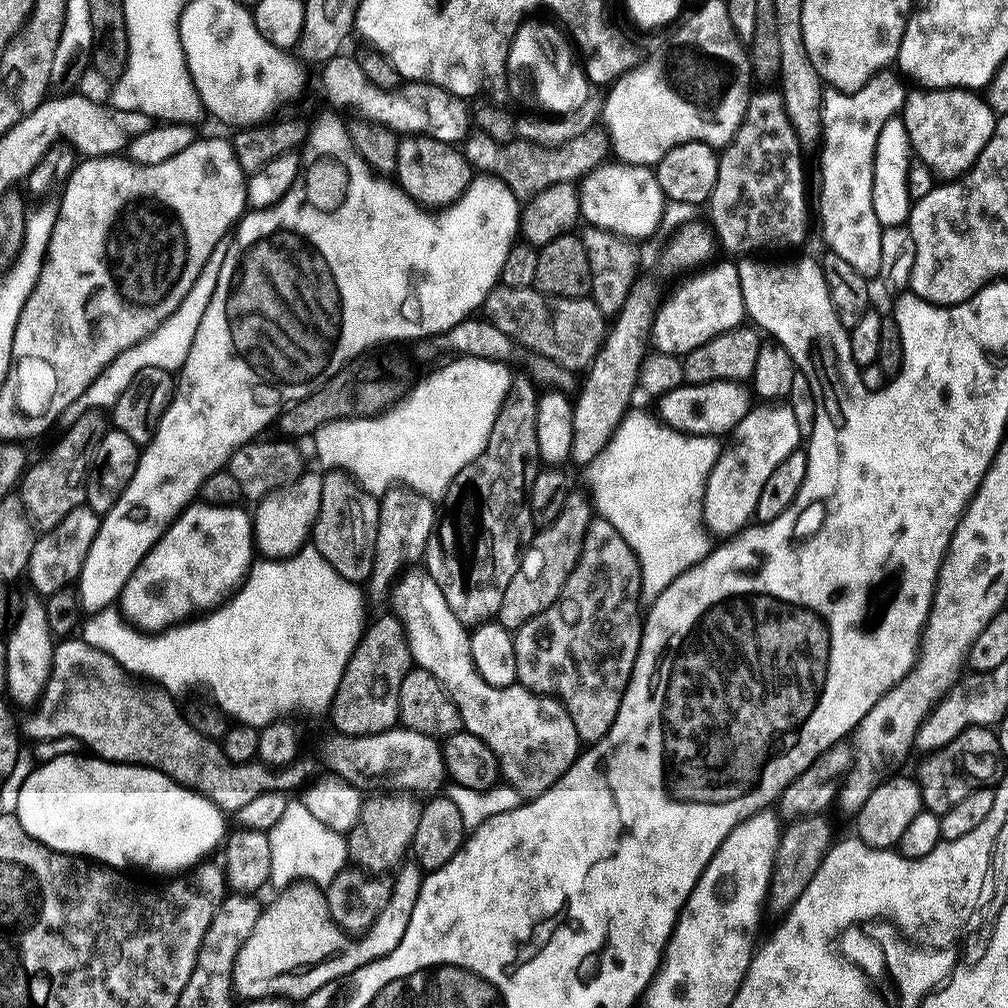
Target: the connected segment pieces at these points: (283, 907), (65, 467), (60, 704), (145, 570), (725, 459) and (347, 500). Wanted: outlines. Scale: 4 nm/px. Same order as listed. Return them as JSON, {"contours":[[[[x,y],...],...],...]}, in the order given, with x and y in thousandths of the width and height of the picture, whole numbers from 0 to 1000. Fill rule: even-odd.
{"contours":[[[[296,875],[291,879],[284,881],[282,884],[277,886],[278,889],[274,894],[271,895],[270,898],[263,900],[261,904],[258,906],[258,911],[254,918],[252,919],[252,923],[248,927],[248,931],[244,933],[240,942],[236,950],[234,951],[234,958],[232,962],[232,966],[230,967],[230,974],[235,985],[238,984],[242,987],[241,991],[243,993],[247,992],[261,992],[263,990],[291,990],[290,988],[298,988],[297,990],[305,990],[310,987],[311,984],[314,984],[319,978],[323,978],[324,976],[329,976],[333,974],[333,971],[336,968],[341,968],[341,970],[348,969],[349,965],[354,964],[360,956],[364,956],[366,952],[374,952],[375,950],[379,950],[382,946],[382,941],[378,940],[369,940],[369,933],[368,928],[361,927],[356,931],[348,931],[344,926],[338,924],[336,920],[329,914],[329,906],[327,904],[326,894],[321,894],[321,889],[316,880],[313,880],[311,877],[305,875]]],[[[98,408],[83,409],[74,414],[67,425],[67,430],[52,444],[52,449],[45,456],[40,456],[36,461],[25,467],[18,480],[18,491],[24,509],[37,529],[43,530],[54,526],[69,506],[80,503],[83,500],[83,478],[81,473],[86,469],[89,459],[89,449],[93,443],[92,438],[87,438],[87,433],[95,435],[100,432],[105,421]]],[[[82,633],[61,634],[52,644],[52,664],[35,699],[36,707],[26,711],[24,718],[22,714],[23,729],[32,734],[72,730],[98,753],[151,762],[165,768],[174,778],[198,786],[226,808],[273,782],[297,783],[303,777],[306,762],[299,756],[275,762],[261,756],[228,756],[217,737],[198,728],[191,715],[166,698],[162,689],[146,690],[127,679],[127,675],[128,668],[109,649],[89,641]]],[[[191,498],[172,516],[117,592],[118,602],[134,622],[162,625],[186,616],[193,603],[209,604],[219,594],[218,587],[229,588],[241,576],[252,559],[252,516],[240,505]]],[[[754,399],[743,404],[742,409],[724,429],[726,441],[719,443],[710,453],[710,460],[704,466],[702,477],[698,483],[698,523],[707,533],[725,534],[743,523],[750,511],[752,494],[756,490],[756,482],[766,469],[784,449],[795,443],[796,434],[792,419],[788,416],[788,407],[778,399]]],[[[337,466],[320,469],[319,498],[310,523],[309,539],[327,558],[329,564],[348,579],[357,581],[368,575],[373,553],[377,498],[370,489]]]]}

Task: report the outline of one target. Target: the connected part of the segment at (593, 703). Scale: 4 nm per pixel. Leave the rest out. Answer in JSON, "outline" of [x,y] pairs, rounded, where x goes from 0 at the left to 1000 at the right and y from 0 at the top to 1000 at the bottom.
{"outline":[[[588,515],[581,526],[577,550],[562,573],[556,592],[538,609],[519,619],[510,627],[510,653],[512,654],[512,674],[521,683],[533,688],[551,688],[567,710],[569,724],[576,735],[596,734],[609,720],[613,700],[623,684],[629,665],[629,657],[635,648],[635,628],[637,626],[637,588],[635,586],[635,559],[627,548],[627,543],[609,526],[605,517]]]}

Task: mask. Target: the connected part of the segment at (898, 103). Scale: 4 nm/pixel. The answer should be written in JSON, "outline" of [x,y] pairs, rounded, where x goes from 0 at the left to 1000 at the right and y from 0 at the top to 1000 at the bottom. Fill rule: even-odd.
{"outline":[[[868,71],[848,91],[818,90],[813,101],[813,126],[817,135],[813,143],[813,230],[821,241],[820,245],[831,252],[831,256],[839,256],[839,260],[843,260],[843,264],[847,264],[847,268],[851,268],[858,276],[872,275],[875,260],[875,227],[871,216],[867,216],[865,199],[867,149],[871,133],[875,133],[875,125],[879,125],[879,121],[896,108],[899,98],[898,80],[886,71]]]}

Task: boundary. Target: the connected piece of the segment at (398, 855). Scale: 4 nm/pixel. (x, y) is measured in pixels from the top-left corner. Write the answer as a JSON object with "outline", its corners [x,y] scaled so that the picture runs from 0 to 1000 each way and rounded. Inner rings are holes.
{"outline":[[[403,788],[380,789],[366,789],[362,793],[357,814],[343,829],[345,852],[350,858],[353,856],[357,860],[354,862],[361,867],[377,867],[373,865],[385,864],[388,866],[402,852],[402,850],[400,851],[401,845],[403,849],[403,846],[409,840],[411,823],[415,823],[418,799],[412,798],[409,795],[412,793]]]}

